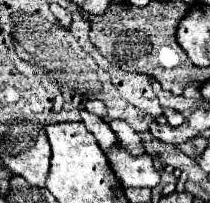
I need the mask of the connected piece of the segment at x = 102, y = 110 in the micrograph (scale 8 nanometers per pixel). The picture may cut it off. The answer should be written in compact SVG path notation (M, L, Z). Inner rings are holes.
M86 99L86 101L84 101L84 109L86 109L88 113L94 113L94 115L102 117L102 119L106 119L106 117L108 117L106 105L104 105L102 101L90 101L90 99Z

